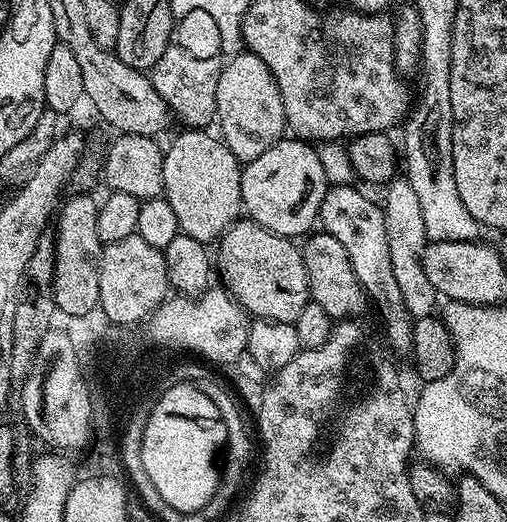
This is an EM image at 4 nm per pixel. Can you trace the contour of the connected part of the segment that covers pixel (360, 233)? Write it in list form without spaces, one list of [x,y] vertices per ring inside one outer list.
[[[331,186],[322,202],[320,227],[332,237],[336,237],[340,245],[344,245],[344,253],[348,253],[352,261],[352,273],[356,273],[356,281],[360,281],[372,307],[378,310],[378,315],[382,318],[382,331],[386,334],[385,346],[391,352],[394,350],[395,356],[413,356],[415,320],[404,306],[404,297],[396,286],[396,277],[392,277],[390,240],[386,237],[381,206],[377,202],[373,203],[364,192],[357,191],[354,187]]]

